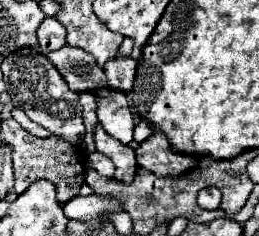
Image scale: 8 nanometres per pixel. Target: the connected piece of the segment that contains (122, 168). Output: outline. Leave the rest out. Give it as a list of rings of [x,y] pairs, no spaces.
[[[96,126],[94,130],[94,140],[96,140],[96,152],[104,154],[110,158],[116,166],[116,178],[130,182],[138,164],[136,164],[136,154],[130,146],[124,146],[120,140],[114,140],[110,134],[102,130],[102,126]]]

